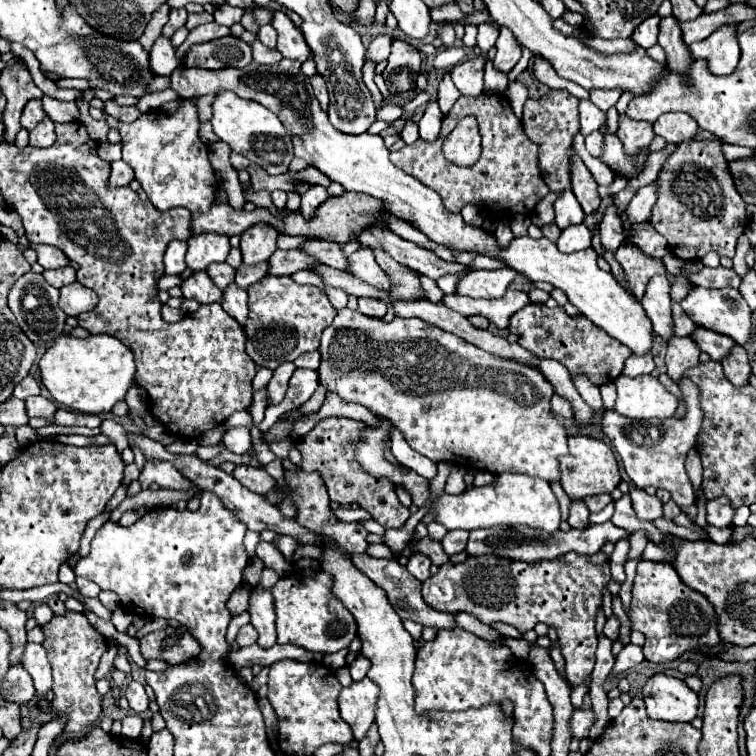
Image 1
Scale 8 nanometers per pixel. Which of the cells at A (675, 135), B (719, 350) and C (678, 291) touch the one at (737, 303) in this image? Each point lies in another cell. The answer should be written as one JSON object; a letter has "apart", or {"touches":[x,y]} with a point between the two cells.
{"A":"apart","B":{"touches":[718,332]},"C":{"touches":[686,296]}}

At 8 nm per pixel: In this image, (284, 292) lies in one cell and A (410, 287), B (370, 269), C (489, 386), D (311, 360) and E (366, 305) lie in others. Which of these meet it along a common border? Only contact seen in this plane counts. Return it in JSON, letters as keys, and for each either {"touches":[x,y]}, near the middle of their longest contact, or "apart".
{"A":"apart","B":"apart","C":{"touches":[325,328]},"D":{"touches":[305,352]},"E":"apart"}

